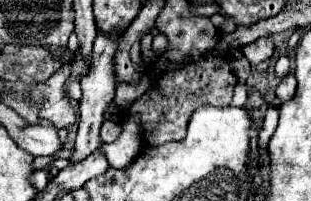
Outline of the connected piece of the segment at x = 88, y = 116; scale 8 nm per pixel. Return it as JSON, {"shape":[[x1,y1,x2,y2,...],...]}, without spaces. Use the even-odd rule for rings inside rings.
{"shape":[[99,33,95,39,93,47,93,67,85,77,81,77,81,87,83,87,83,99,79,103,79,125,77,125,77,137,75,137,75,147,73,155,69,157,71,163,79,163,87,159,97,147,101,145,99,129,103,125,103,111,109,107,109,103,115,97,115,77,113,77,113,57,117,53,119,37,107,37,105,33]]}

